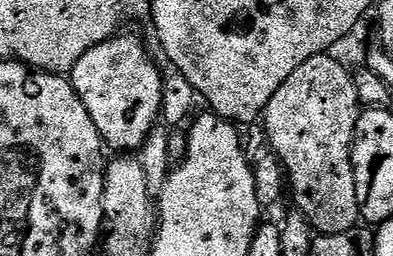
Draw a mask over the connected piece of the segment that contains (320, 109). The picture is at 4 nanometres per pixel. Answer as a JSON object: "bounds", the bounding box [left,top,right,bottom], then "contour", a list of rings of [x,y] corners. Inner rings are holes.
{"bounds":[262,53,361,234],"contour":[[[331,53],[319,54],[302,64],[274,92],[262,115],[262,125],[268,134],[268,144],[280,158],[287,185],[296,201],[295,209],[307,218],[313,231],[320,234],[341,234],[355,227],[360,218],[356,203],[356,185],[352,167],[352,138],[361,112],[360,97],[353,75]]]}

